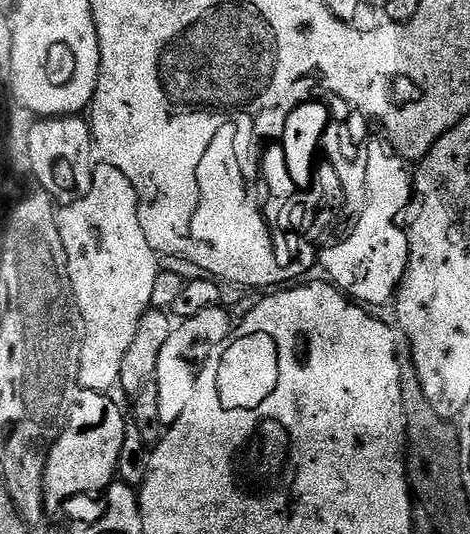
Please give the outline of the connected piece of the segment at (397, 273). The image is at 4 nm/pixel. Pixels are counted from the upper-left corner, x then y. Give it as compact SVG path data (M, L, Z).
M375 152L373 156L369 156L367 160L367 170L365 172L355 172L351 170L349 174L343 172L343 178L347 180L349 188L357 188L363 192L363 198L369 196L365 202L365 212L361 216L361 222L355 230L355 236L347 239L346 243L336 242L332 249L325 250L325 261L320 264L323 272L327 272L326 276L340 291L362 305L376 308L394 299L397 288L405 276L406 266L409 264L409 236L405 228L393 226L393 216L397 214L397 210L405 212L408 209L409 202L413 200L412 178L405 178L405 172L401 168L401 164L397 160L389 160L385 158L381 152Z

